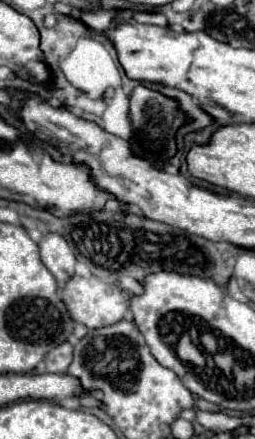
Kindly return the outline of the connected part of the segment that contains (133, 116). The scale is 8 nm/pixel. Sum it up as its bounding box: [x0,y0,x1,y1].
[128,84,192,170]

